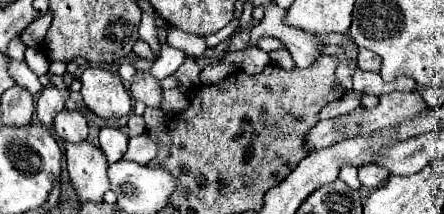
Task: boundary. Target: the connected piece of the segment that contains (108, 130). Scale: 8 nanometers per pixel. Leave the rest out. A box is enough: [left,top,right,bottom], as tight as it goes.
[99,126,127,164]

